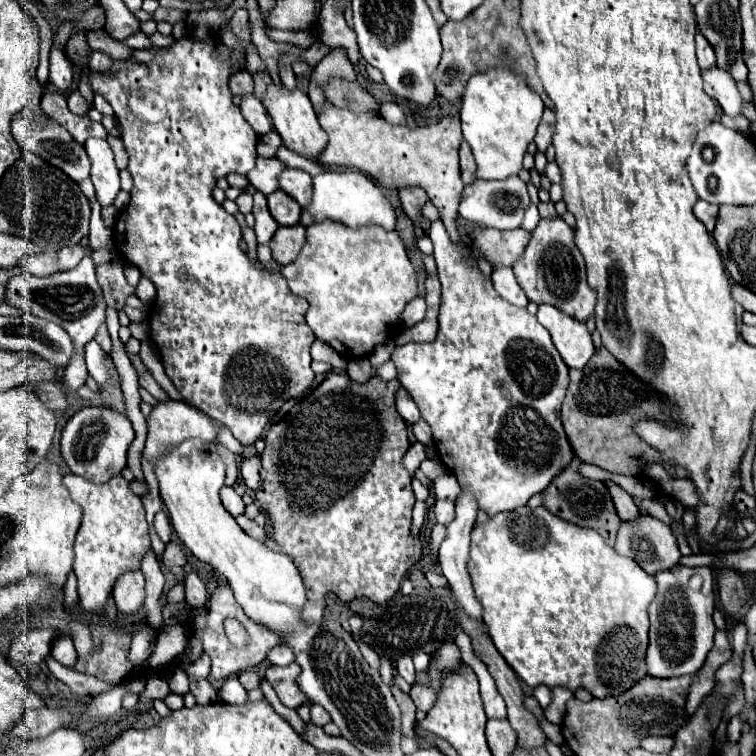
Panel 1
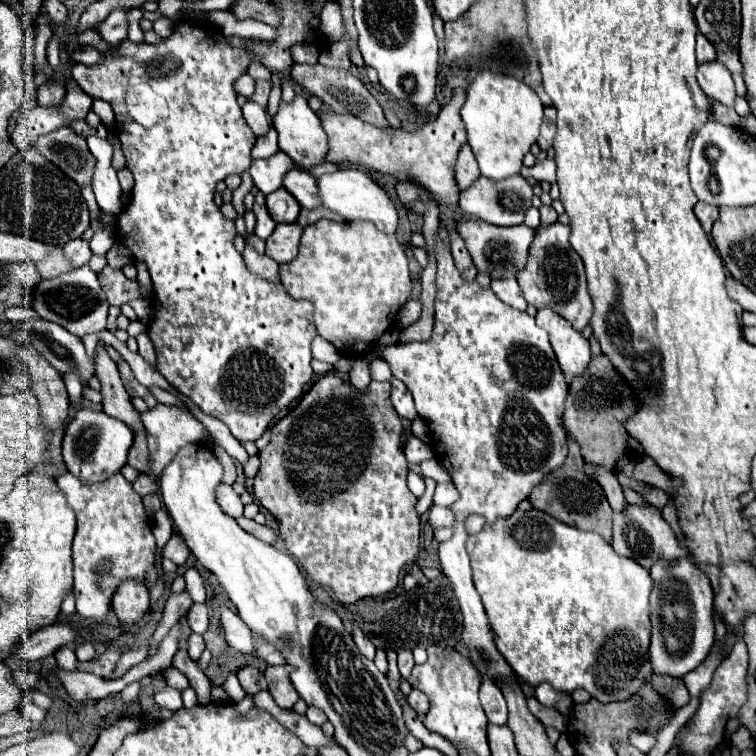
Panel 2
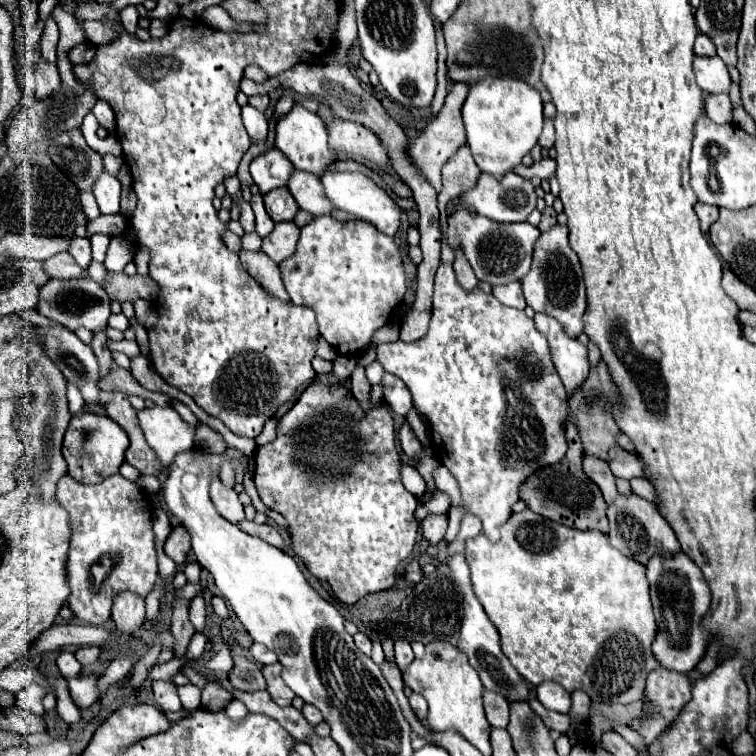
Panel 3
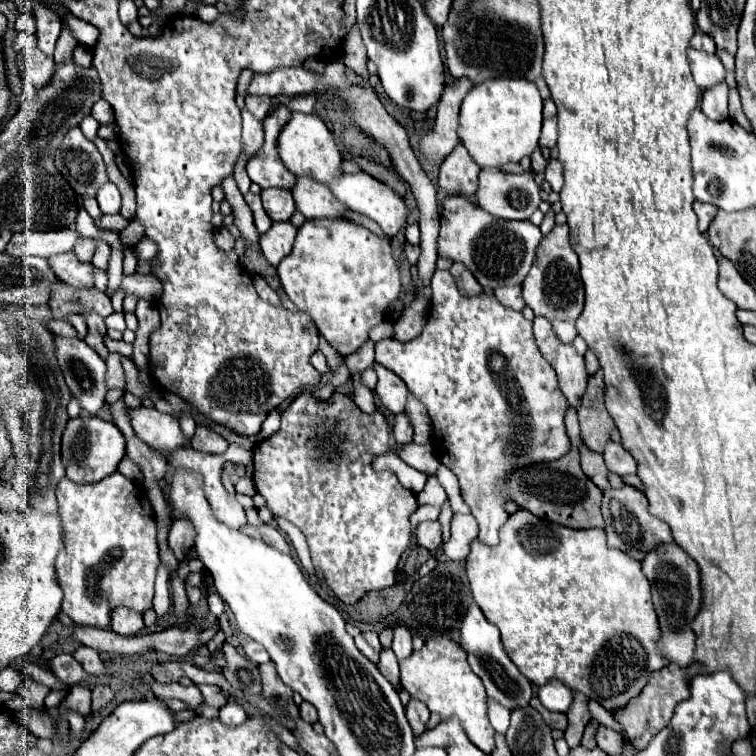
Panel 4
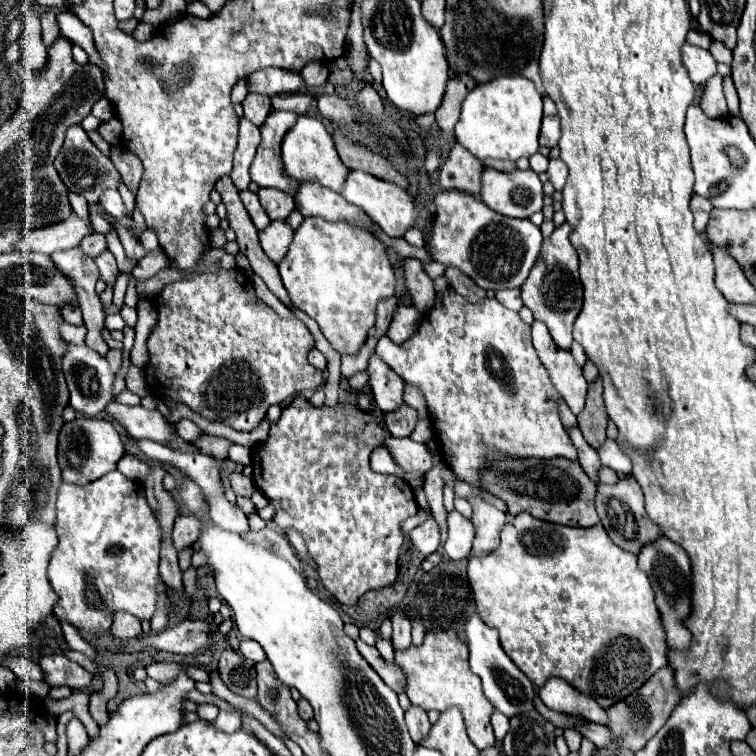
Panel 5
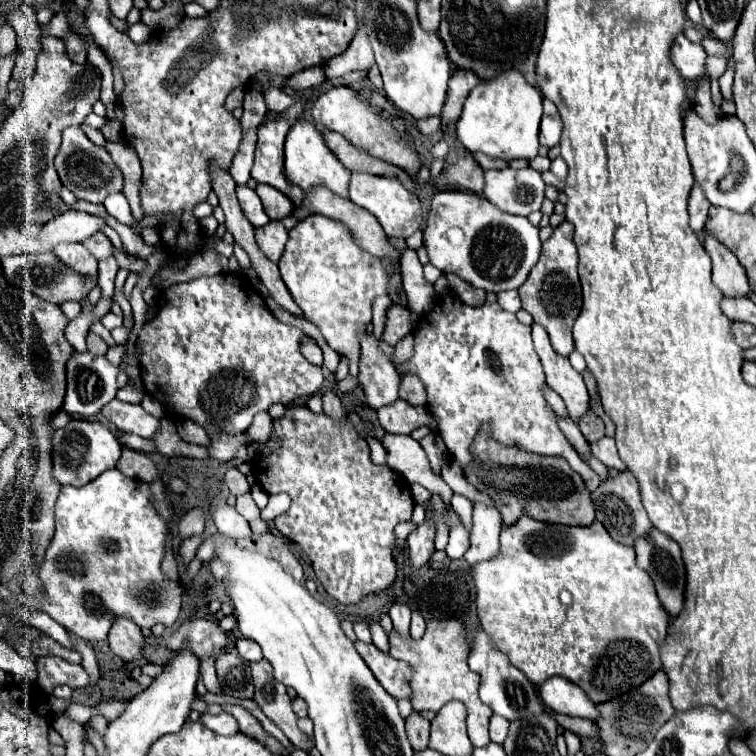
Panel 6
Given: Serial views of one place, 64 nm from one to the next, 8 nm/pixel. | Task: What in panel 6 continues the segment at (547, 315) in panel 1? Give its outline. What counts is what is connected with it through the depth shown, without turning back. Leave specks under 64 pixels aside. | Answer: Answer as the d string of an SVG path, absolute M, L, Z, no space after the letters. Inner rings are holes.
M532 324L532 338L534 338L534 348L542 360L548 386L562 396L570 412L570 418L578 422L582 412L588 410L588 400L590 400L582 374L578 374L572 368L568 358L554 352L550 344L550 336L548 332L544 332L540 324Z

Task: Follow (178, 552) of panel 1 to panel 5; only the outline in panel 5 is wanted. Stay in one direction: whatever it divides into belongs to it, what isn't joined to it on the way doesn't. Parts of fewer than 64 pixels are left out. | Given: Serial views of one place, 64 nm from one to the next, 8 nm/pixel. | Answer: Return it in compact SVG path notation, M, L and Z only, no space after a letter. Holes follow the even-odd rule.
M178 516L172 530L172 544L178 552L182 552L188 546L194 546L194 542L200 536L200 522L194 516Z

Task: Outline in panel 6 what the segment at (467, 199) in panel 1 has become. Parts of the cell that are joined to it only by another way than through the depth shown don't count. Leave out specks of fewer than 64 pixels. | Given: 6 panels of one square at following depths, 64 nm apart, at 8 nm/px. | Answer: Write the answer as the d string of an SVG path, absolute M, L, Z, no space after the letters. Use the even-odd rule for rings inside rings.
M532 168L524 170L486 170L484 198L496 208L516 216L528 216L534 210L540 210L544 200L544 182L540 172Z

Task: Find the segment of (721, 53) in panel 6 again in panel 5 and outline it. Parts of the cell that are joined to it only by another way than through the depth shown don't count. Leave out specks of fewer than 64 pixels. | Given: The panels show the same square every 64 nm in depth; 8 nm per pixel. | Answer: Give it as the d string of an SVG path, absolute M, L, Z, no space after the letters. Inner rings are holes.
M713 40L709 49L715 60L720 63L730 65L733 60L732 51L726 48L722 42Z

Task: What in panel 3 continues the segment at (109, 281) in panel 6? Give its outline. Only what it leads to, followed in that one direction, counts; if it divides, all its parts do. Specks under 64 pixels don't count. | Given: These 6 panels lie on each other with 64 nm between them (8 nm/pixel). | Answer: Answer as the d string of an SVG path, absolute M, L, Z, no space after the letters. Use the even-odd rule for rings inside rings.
M94 234L90 238L90 242L92 242L92 260L104 262L104 256L106 256L106 250L108 250L108 244L110 244L110 236Z

